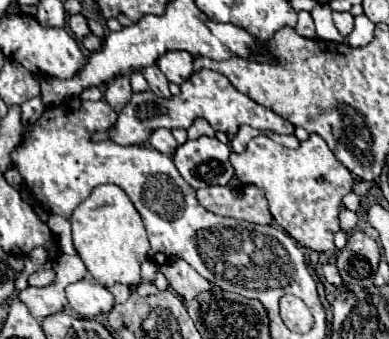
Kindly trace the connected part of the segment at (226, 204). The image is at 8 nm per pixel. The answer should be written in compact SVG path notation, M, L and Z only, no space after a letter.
M238 179L230 181L226 187L206 187L198 189L198 201L212 213L222 213L228 217L238 217L256 225L270 225L272 215L268 211L268 201L256 185L244 185Z

